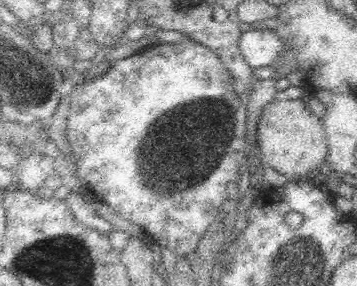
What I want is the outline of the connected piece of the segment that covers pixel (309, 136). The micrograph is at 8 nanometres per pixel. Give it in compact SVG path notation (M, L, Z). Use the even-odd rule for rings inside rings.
M302 99L275 100L264 106L257 122L257 143L261 154L263 154L262 167L273 168L279 174L283 174L288 181L293 182L309 180L309 174L313 176L316 171L325 168L324 163L329 154L328 137L322 120L311 112L308 102Z

